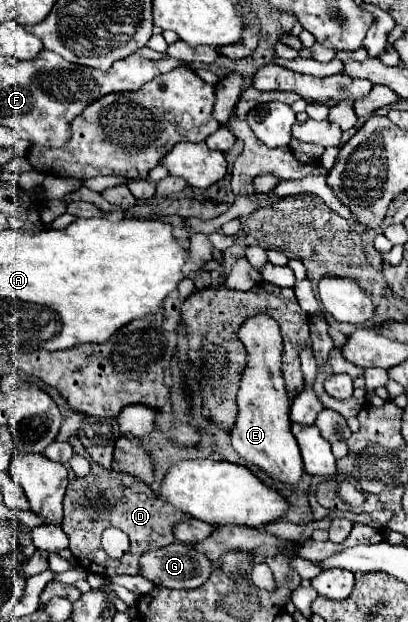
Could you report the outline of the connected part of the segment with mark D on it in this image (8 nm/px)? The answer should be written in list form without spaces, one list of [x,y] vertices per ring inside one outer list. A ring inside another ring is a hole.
[[[95,462],[91,464],[91,472],[87,476],[75,478],[67,486],[63,508],[65,508],[63,532],[69,538],[69,550],[75,554],[77,562],[87,572],[101,574],[101,576],[137,574],[139,572],[139,554],[149,548],[161,548],[161,546],[171,544],[175,540],[171,534],[173,524],[187,518],[181,510],[173,508],[165,500],[159,500],[159,496],[155,496],[151,492],[151,488],[145,486],[141,480],[137,480],[129,474],[105,470],[105,468],[97,466]],[[97,502],[115,502],[115,504],[99,506]],[[107,526],[121,528],[131,540],[131,548],[121,560],[109,560],[101,548],[101,532]]]

